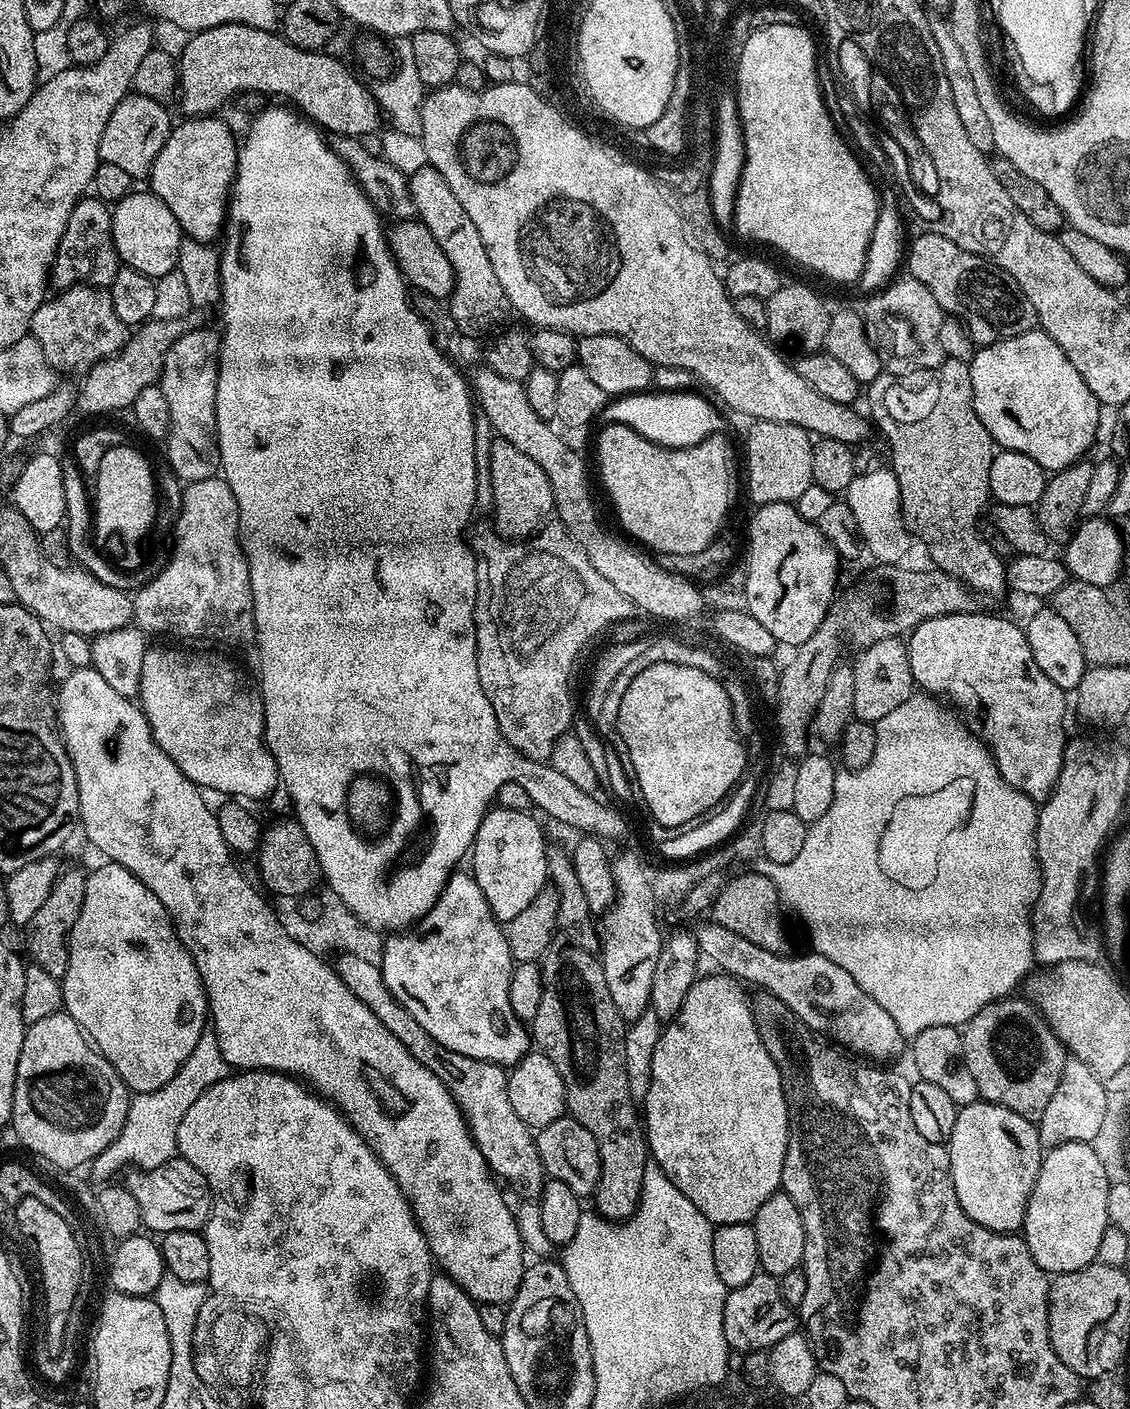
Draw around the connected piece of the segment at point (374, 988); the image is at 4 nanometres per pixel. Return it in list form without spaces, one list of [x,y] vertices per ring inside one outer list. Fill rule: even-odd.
[[[343,953],[337,955],[334,967],[342,982],[350,986],[350,994],[362,998],[370,1010],[374,1010],[374,1018],[410,1050],[426,1070],[438,1074],[438,1078],[450,1090],[454,1102],[464,1115],[464,1121],[472,1132],[472,1140],[478,1146],[484,1161],[488,1167],[498,1173],[499,1179],[505,1185],[509,1184],[524,1202],[536,1202],[540,1199],[540,1191],[544,1188],[546,1173],[542,1166],[540,1151],[536,1145],[533,1129],[528,1127],[518,1114],[514,1114],[514,1106],[510,1106],[510,1094],[508,1093],[508,1072],[499,1064],[492,1064],[488,1060],[470,1058],[466,1054],[458,1054],[442,1042],[430,1038],[414,1014],[406,1010],[390,994],[390,990],[384,981],[384,973],[381,965],[366,962],[355,954]],[[501,1176],[501,1177],[500,1177]],[[504,1180],[505,1181],[504,1181]]]

